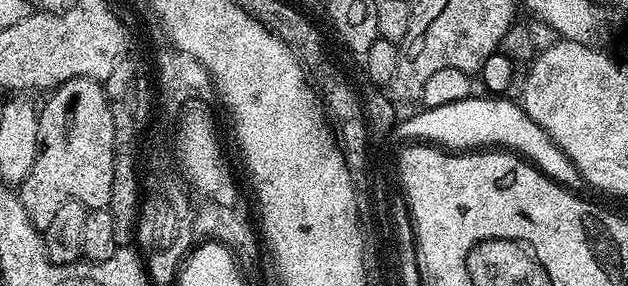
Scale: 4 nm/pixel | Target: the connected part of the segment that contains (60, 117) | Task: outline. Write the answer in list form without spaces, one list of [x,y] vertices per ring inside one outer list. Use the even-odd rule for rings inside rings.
[[[74,78],[61,84],[49,96],[52,97],[45,102],[44,108],[42,104],[38,112],[40,147],[36,150],[34,166],[30,166],[30,174],[18,188],[20,201],[30,222],[41,230],[50,226],[58,206],[62,206],[62,202],[67,200],[82,202],[89,210],[107,208],[110,202],[110,186],[114,184],[111,160],[112,130],[108,116],[113,101],[109,100],[104,92],[103,83],[90,78]]]

